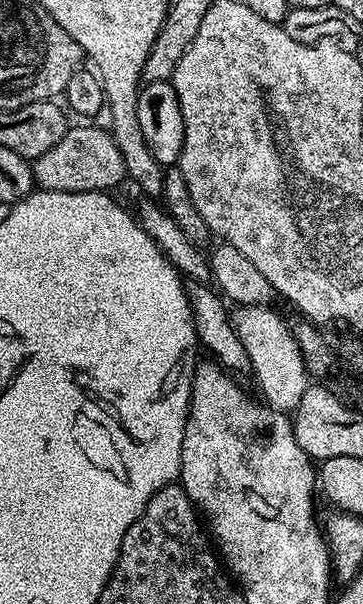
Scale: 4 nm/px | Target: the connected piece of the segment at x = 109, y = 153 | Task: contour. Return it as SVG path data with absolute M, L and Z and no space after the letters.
M98 124L71 125L66 135L58 141L48 152L39 158L33 159L35 183L41 189L55 190L79 194L80 192L113 191L113 186L118 186L126 178L124 156L120 156L120 148L116 148L116 140L109 129L94 126Z

